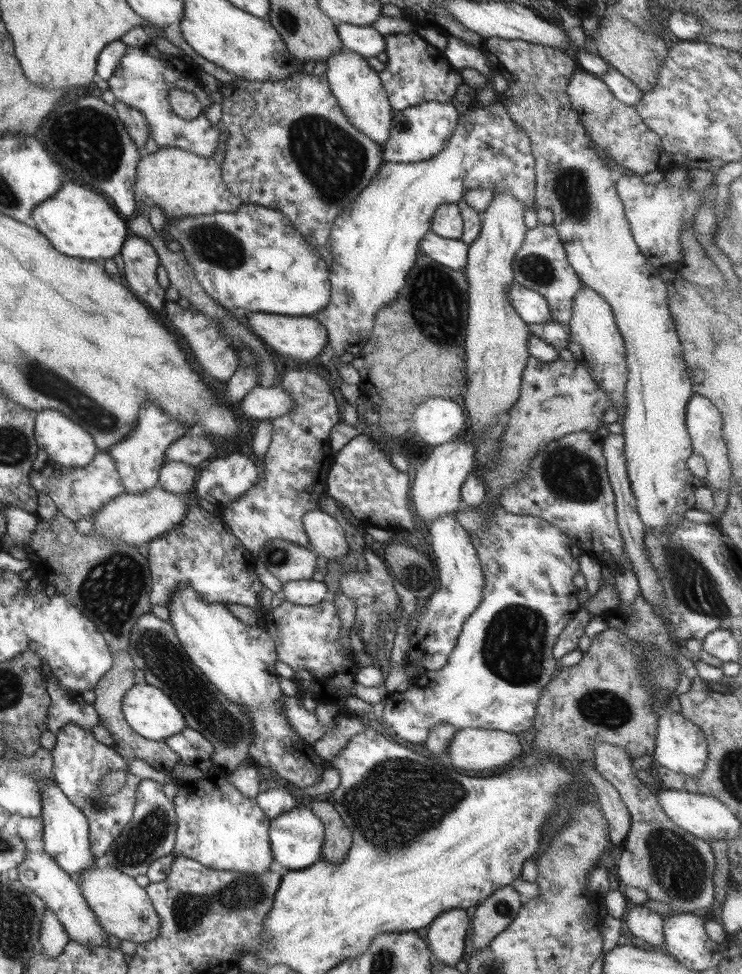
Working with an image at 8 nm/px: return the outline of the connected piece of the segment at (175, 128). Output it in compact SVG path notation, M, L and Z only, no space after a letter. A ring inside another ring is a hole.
M153 42L141 47L130 47L126 54L123 54L118 68L114 74L107 80L109 89L116 96L116 100L139 110L146 118L150 128L150 137L155 140L160 149L166 147L178 147L180 150L187 150L192 154L210 158L217 151L218 140L223 137L219 130L219 125L212 124L203 112L193 121L186 121L180 118L169 103L169 92L174 89L182 89L191 92L200 101L205 110L212 106L213 101L204 91L205 88L200 84L196 72L182 72L170 62L166 56L172 58L172 54L162 52L162 60L158 57L158 50Z

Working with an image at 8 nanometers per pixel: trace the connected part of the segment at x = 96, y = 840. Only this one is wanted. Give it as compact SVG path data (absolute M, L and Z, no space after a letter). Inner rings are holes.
M69 724L55 735L56 746L51 750L52 778L70 802L73 802L86 816L89 825L90 851L96 859L100 859L118 839L118 834L122 833L132 821L140 779L129 773L128 762L112 746L96 741L90 730L84 730L77 724ZM110 771L126 771L128 780L119 791L106 794L101 791L99 782Z

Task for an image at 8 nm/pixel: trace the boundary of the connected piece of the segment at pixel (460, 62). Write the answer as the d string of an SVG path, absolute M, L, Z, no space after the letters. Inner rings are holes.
M448 35L447 46L443 52L454 69L460 71L464 68L472 68L483 74L487 82L492 84L491 66L487 55L481 48L477 49L474 45L463 41L459 37Z

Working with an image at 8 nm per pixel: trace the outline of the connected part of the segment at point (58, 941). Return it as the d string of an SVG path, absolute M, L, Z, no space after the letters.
M46 909L41 918L39 932L39 949L48 958L56 958L64 952L69 941L68 933L53 910Z

